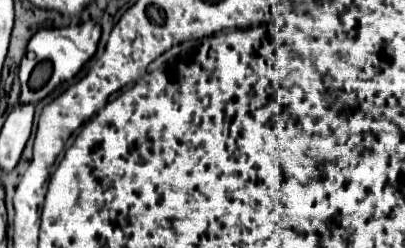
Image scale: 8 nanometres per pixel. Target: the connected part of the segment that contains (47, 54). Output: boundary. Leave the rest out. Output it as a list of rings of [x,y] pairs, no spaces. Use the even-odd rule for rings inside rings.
[[[86,21],[82,25],[74,25],[74,27],[62,27],[62,29],[40,29],[28,43],[28,51],[34,55],[34,59],[30,61],[28,57],[22,61],[20,65],[20,105],[26,105],[26,103],[38,103],[42,101],[46,95],[50,95],[60,83],[64,81],[70,81],[84,65],[84,61],[92,59],[92,55],[96,53],[96,45],[98,45],[98,39],[100,39],[100,27],[94,23],[94,21]],[[42,61],[50,61],[52,63],[52,77],[50,81],[38,89],[36,93],[30,93],[30,87],[28,87],[28,77],[32,73],[32,69],[42,63]]]

